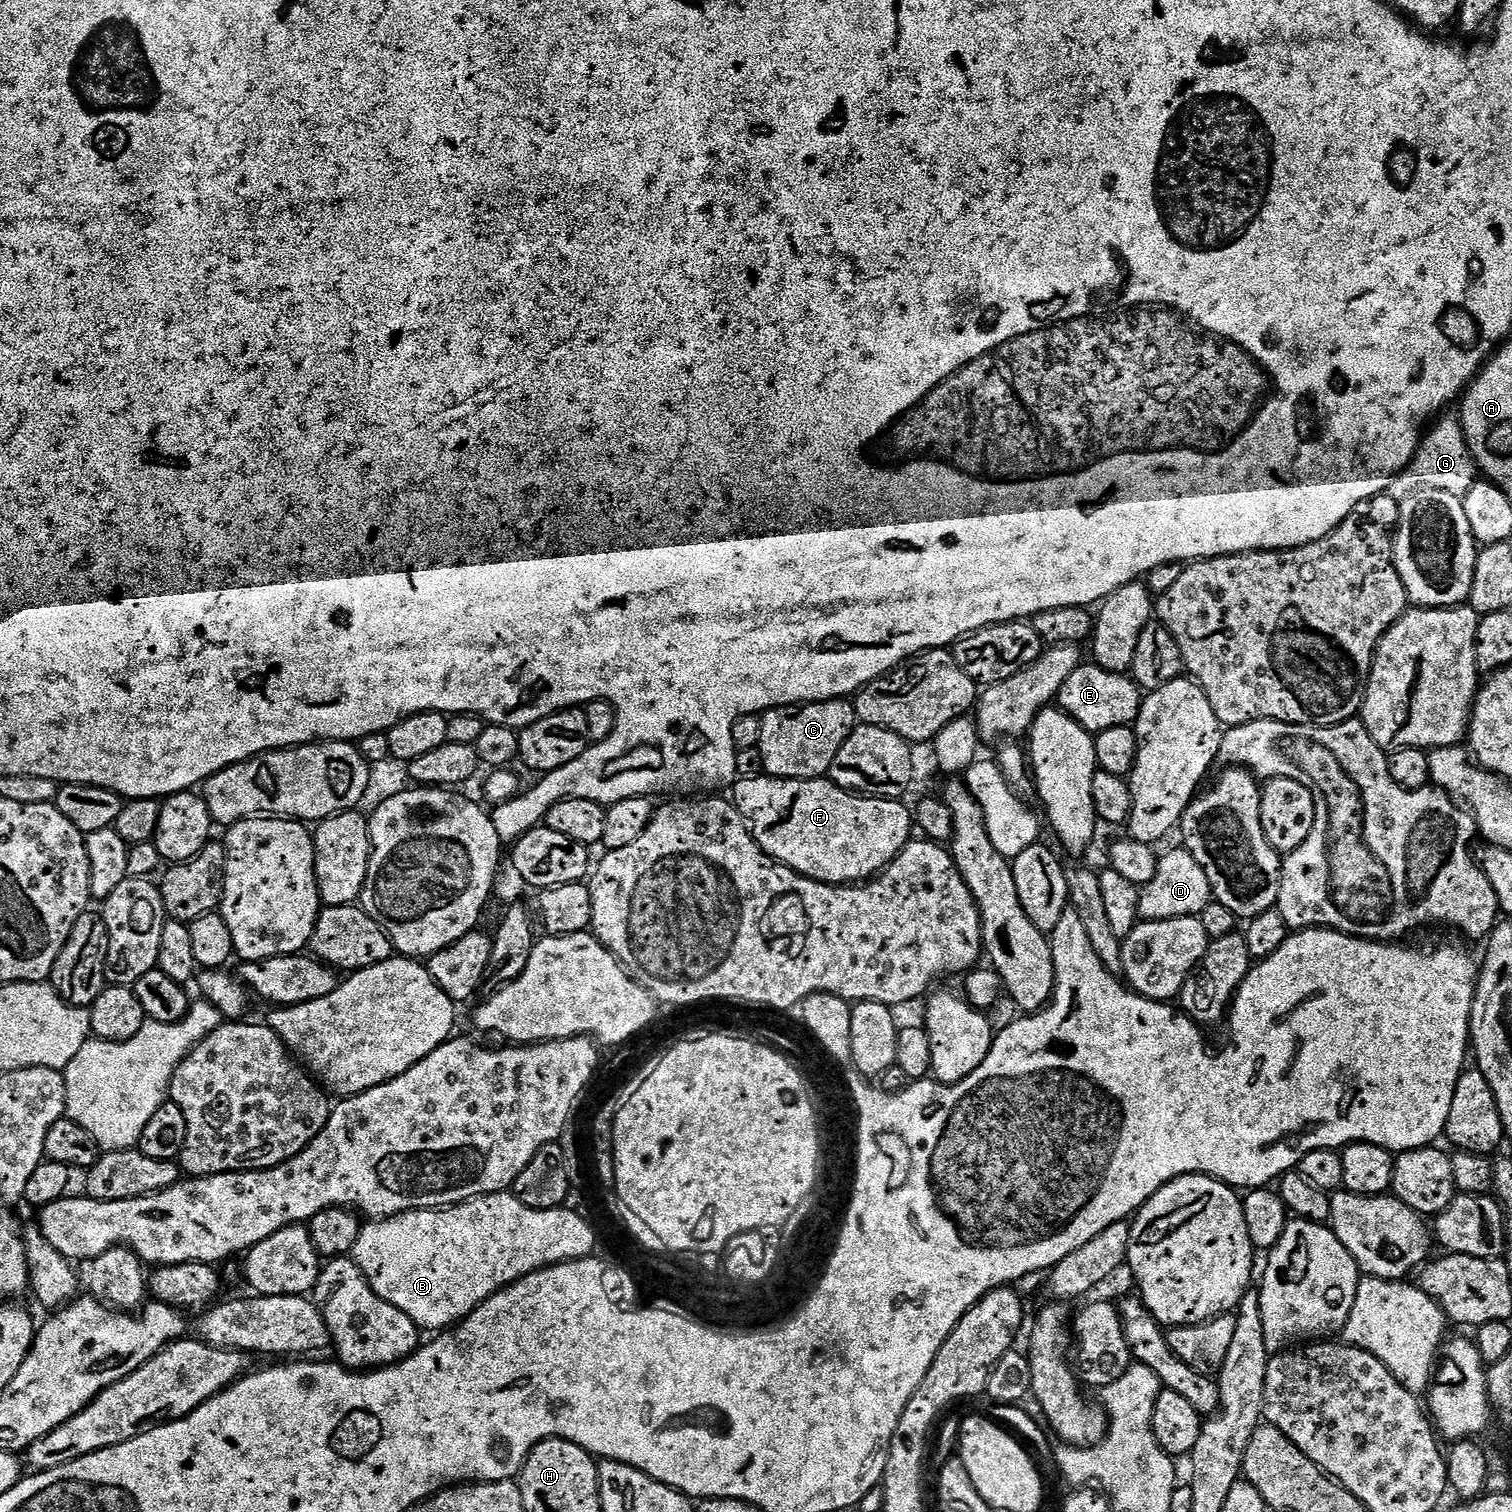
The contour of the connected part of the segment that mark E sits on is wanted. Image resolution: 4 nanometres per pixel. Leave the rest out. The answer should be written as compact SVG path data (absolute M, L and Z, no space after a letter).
M1095 662L1081 663L1080 667L1066 678L1060 687L1059 707L1093 734L1105 732L1114 726L1135 725L1136 715L1140 713L1142 689L1131 675L1123 672L1111 672Z

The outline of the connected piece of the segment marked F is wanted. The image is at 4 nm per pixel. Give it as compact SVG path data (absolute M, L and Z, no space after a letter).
M759 775L737 779L734 803L750 821L760 849L806 878L823 884L867 882L879 876L913 839L913 813L899 799L850 792L828 778L783 780Z

